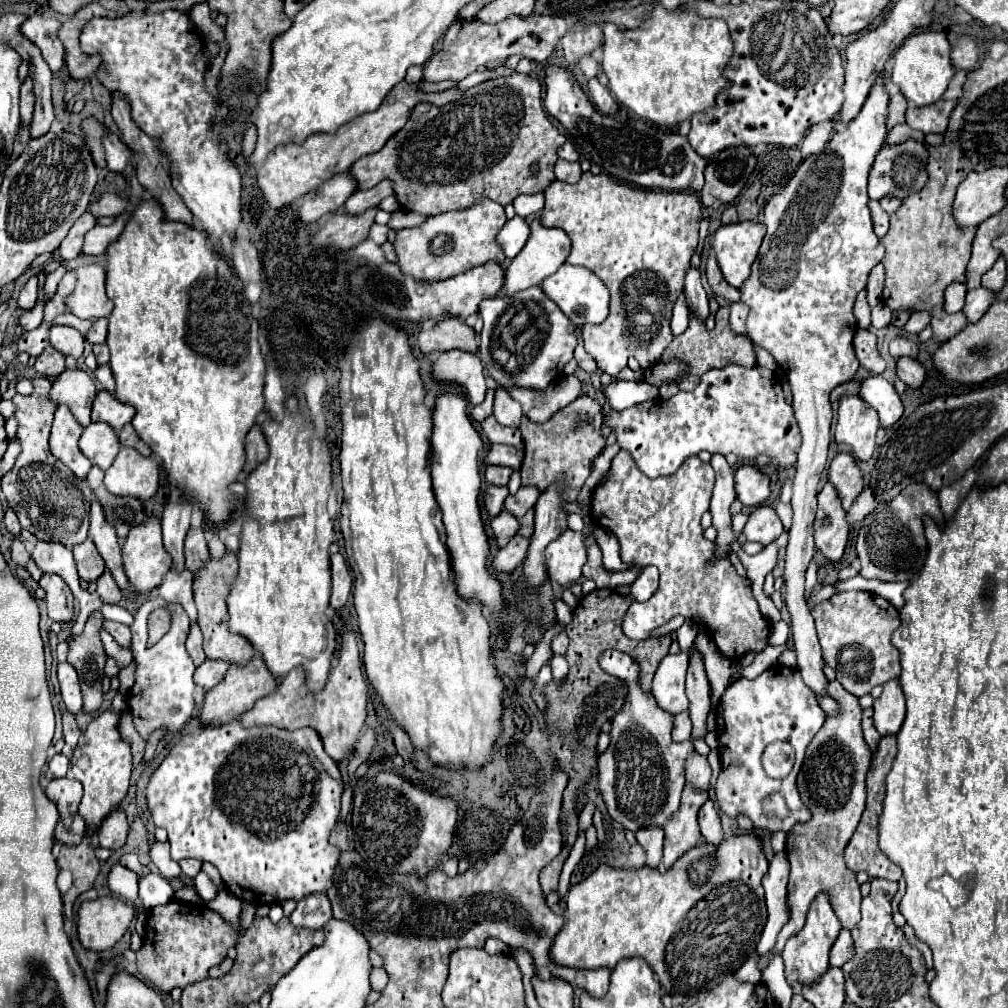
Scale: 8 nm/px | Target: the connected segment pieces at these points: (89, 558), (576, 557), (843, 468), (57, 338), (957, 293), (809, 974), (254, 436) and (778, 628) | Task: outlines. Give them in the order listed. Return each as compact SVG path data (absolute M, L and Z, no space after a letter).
M87 539L85 543L79 543L73 547L73 555L77 561L77 569L79 569L79 577L85 581L97 581L103 571L105 571L105 561L99 555L97 547L93 545L91 539Z
M567 529L557 541L551 541L545 549L545 567L549 581L561 587L571 587L581 579L581 569L587 563L587 547L581 533Z
M851 453L835 455L835 459L831 461L827 479L837 489L843 509L849 511L849 507L853 505L857 495L863 491L863 477L861 477L861 471L859 471L855 459L851 457Z
M65 325L51 327L51 345L63 355L71 355L79 359L83 355L83 343L85 343L85 337L77 329L65 327Z
M951 283L945 291L945 311L947 313L957 313L961 311L963 303L965 303L965 285L963 283Z
M819 893L815 897L813 905L809 907L805 927L795 937L791 937L785 945L785 949L781 951L781 957L785 961L785 977L787 977L787 983L791 987L795 987L795 983L797 985L815 985L815 983L819 983L819 979L829 969L829 951L831 951L833 943L837 941L839 931L841 931L841 923L837 919L837 915L833 913L827 895Z
M253 425L253 429L247 433L245 453L247 453L247 463L243 469L245 473L251 473L261 461L265 461L269 457L269 445L261 431L261 425Z
M779 621L773 625L771 635L769 635L769 645L783 645L790 635L789 623Z

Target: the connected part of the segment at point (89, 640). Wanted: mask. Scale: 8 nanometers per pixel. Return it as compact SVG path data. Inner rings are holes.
M99 611L91 613L83 633L69 637L69 657L67 661L77 669L83 689L85 711L95 711L101 707L101 679L107 653L103 649L99 631L103 625L103 615Z

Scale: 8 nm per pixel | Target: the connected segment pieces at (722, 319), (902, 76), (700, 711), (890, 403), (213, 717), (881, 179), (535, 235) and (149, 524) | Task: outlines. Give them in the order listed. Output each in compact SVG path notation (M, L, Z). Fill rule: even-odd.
M719 307L717 311L717 325L713 331L707 331L705 325L701 325L701 321L697 321L695 317L691 317L689 321L689 329L673 339L673 345L669 345L671 349L665 351L665 357L661 357L661 361L671 361L671 359L679 359L691 365L691 371L685 379L681 379L679 389L689 391L693 389L701 375L709 369L717 369L717 367L727 367L727 365L741 365L741 367L755 367L757 365L757 357L755 357L755 347L753 341L749 337L743 337L739 333L735 333L729 325L729 307Z
M923 31L907 37L903 45L893 55L893 73L891 79L901 87L901 93L907 97L909 105L931 105L943 97L949 87L949 81L955 75L951 65L951 43L945 33Z
M693 649L693 655L689 657L687 697L689 697L689 717L693 721L693 741L705 739L711 699L709 699L709 681L703 669L703 659L695 649Z
M871 375L863 379L859 397L879 413L879 421L883 427L893 425L903 415L903 405L895 387L881 375Z
M255 655L253 661L245 667L231 665L225 679L205 693L205 701L203 701L201 715L199 715L201 727L209 727L213 721L233 723L233 721L241 719L241 715L247 713L255 705L255 701L259 701L259 699L267 697L269 693L273 693L277 689L277 685L279 685L279 681L265 669L265 663L261 661L259 655Z
M913 139L899 143L899 145L883 145L881 151L877 153L875 163L871 167L871 173L869 173L869 197L883 199L889 195L889 197L905 199L905 197L921 191L921 187L929 179L927 159L929 159L927 147L923 143L913 141Z
M533 219L531 223L531 237L527 241L527 245L521 249L521 253L511 259L509 267L505 269L505 283L503 283L503 293L505 295L513 295L517 291L523 291L527 287L533 285L541 285L541 281L549 275L553 275L567 259L571 249L571 241L567 237L567 233L563 229L547 229L543 225L539 225L537 219Z
M147 519L129 531L127 541L123 545L123 567L129 583L135 587L137 593L149 593L151 589L161 585L165 573L171 569L171 557L163 547L161 525L157 519Z

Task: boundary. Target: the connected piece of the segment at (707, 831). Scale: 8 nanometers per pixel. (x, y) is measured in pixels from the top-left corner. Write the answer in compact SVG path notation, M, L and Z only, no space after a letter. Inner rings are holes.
M707 801L699 809L699 827L701 827L701 835L703 835L703 839L707 843L721 845L725 841L725 835L723 835L723 829L721 829L721 821L719 821L719 813L715 811L711 801Z

